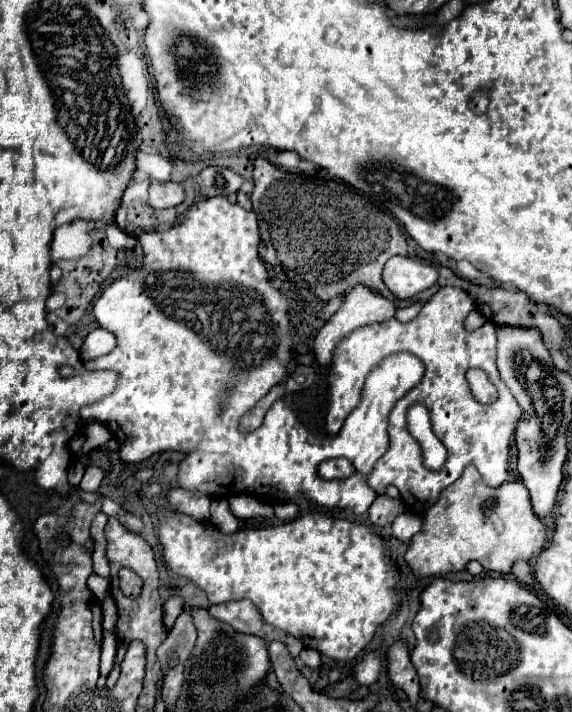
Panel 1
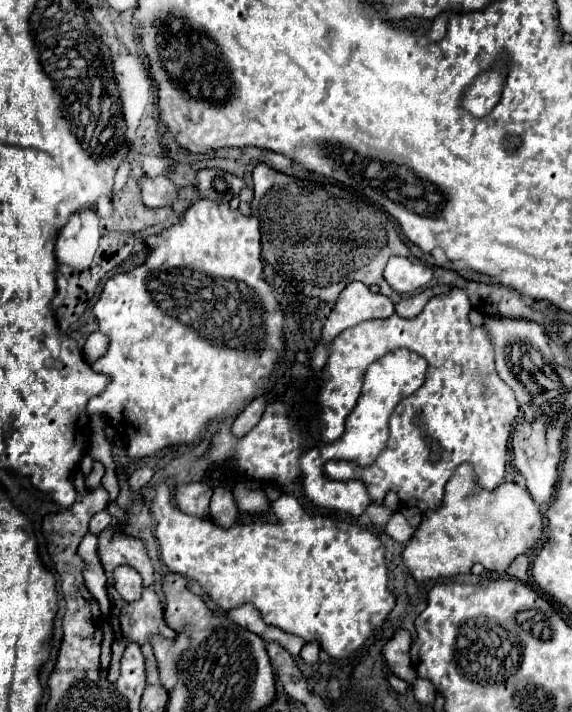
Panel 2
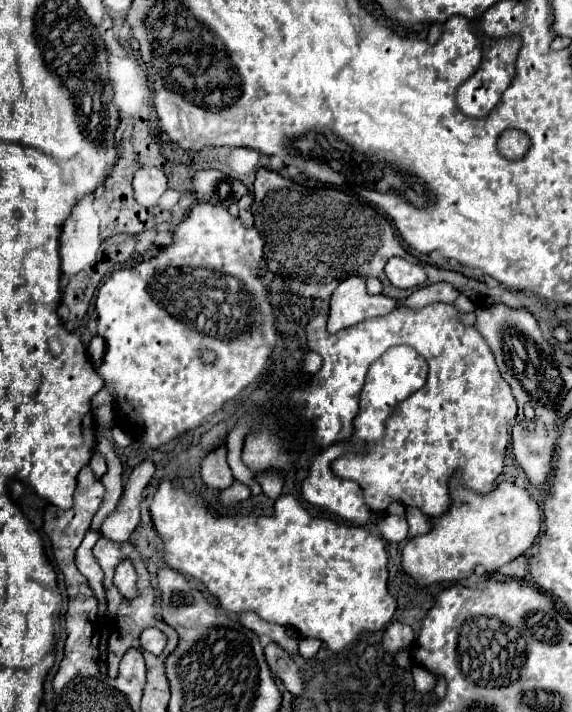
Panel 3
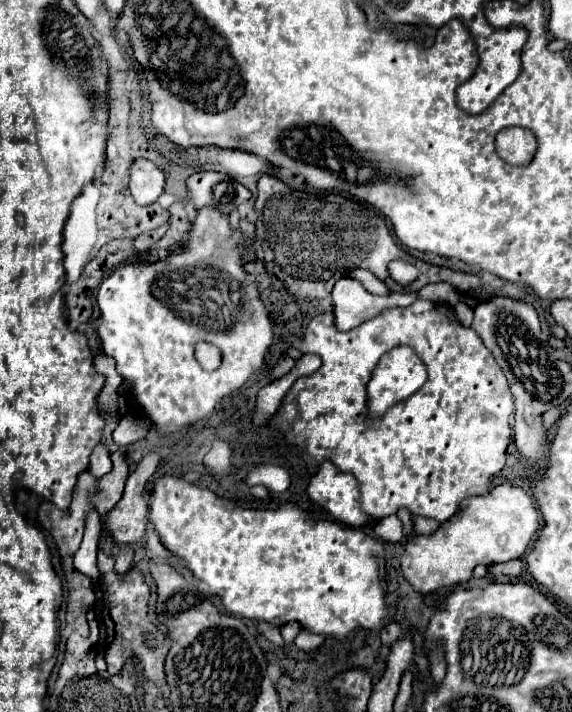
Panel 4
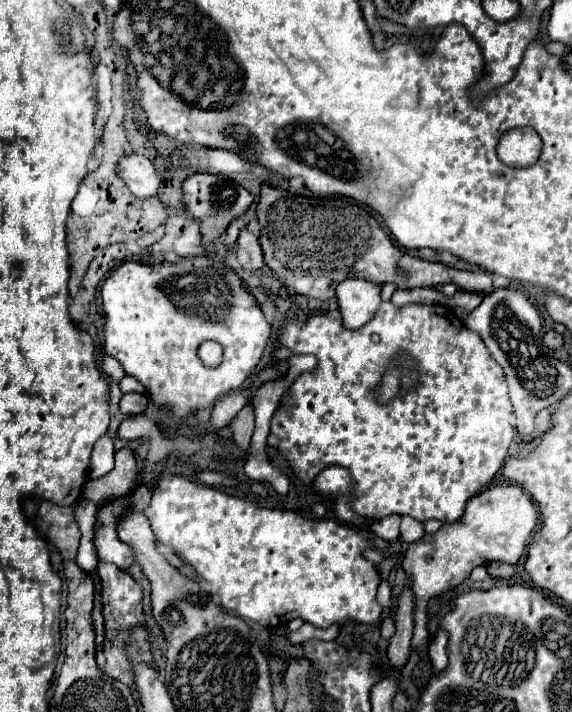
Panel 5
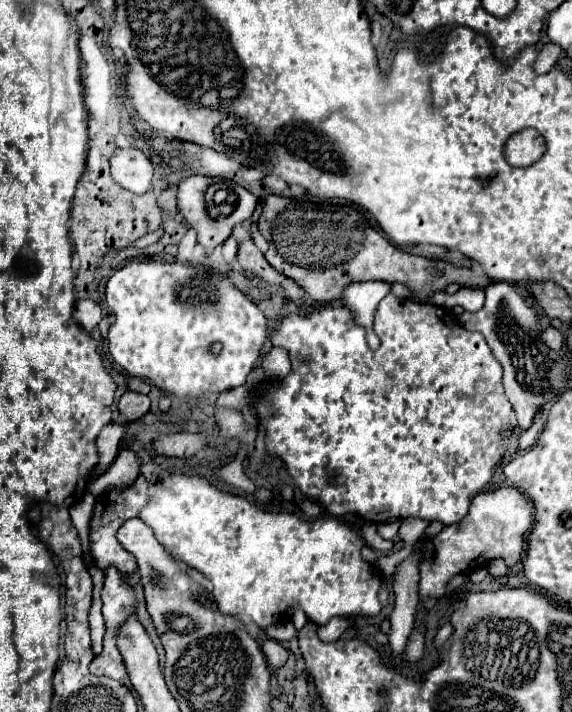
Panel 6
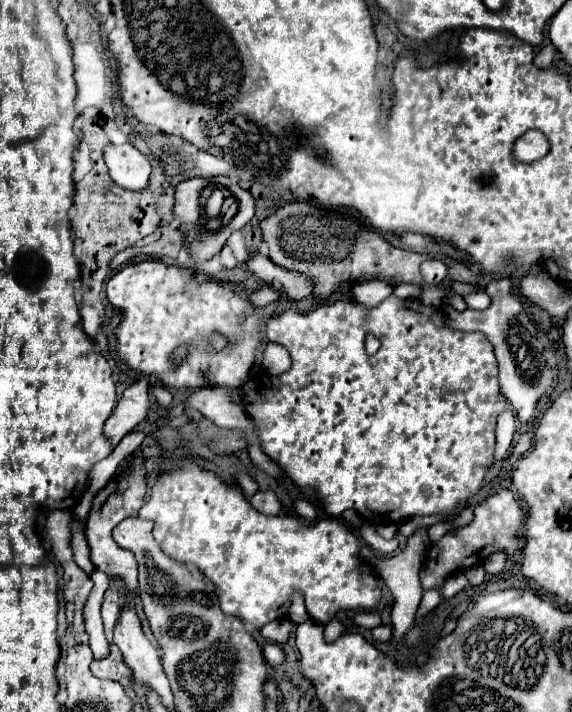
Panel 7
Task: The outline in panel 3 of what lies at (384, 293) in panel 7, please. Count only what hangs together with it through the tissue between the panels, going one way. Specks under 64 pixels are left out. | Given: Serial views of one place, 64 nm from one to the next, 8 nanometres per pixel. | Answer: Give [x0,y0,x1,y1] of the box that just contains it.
[328,276,400,332]

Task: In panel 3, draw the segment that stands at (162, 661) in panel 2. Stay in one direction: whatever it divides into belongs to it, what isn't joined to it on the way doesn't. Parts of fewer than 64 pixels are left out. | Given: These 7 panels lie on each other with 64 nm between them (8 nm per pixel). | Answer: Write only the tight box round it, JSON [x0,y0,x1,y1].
[140,630,166,654]

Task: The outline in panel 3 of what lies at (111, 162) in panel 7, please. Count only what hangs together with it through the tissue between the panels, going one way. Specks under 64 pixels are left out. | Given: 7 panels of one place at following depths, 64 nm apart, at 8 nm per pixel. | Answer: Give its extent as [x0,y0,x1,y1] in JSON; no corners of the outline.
[132,166,168,206]

